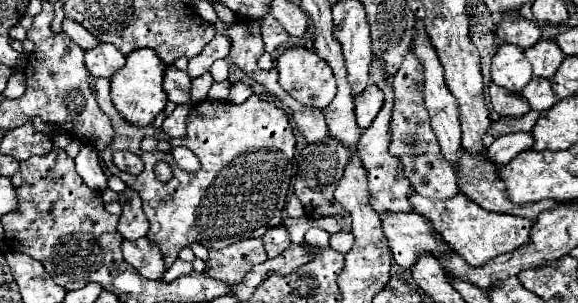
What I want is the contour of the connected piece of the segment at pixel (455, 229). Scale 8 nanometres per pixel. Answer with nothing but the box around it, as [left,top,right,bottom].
[409,192,533,266]

